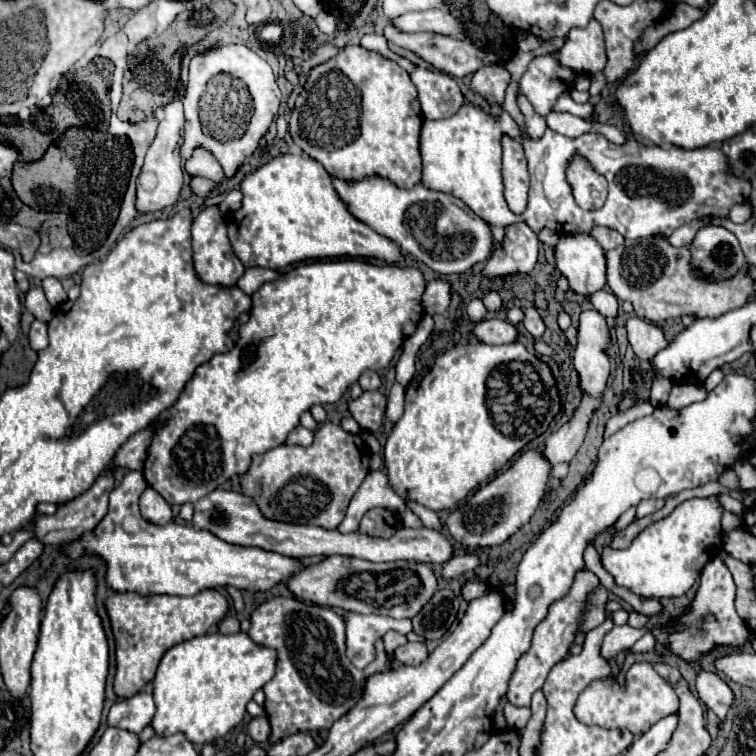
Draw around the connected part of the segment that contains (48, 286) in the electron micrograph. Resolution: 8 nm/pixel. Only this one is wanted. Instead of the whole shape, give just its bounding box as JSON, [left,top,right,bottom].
[42,278,66,308]

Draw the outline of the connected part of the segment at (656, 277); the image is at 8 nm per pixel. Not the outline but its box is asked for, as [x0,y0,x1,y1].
[604,238,754,324]

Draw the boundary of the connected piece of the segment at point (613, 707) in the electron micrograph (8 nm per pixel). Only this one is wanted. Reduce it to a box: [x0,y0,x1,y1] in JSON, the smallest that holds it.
[574,662,678,734]

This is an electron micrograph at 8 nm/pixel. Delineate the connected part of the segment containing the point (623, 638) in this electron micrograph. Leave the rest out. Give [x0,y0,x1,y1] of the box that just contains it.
[604,624,646,660]

